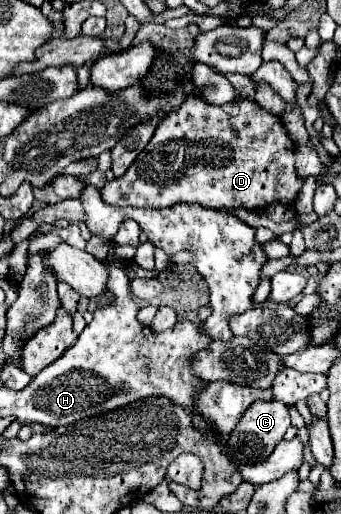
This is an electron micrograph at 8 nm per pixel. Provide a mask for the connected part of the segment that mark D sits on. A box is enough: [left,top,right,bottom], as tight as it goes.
[102,94,304,210]

